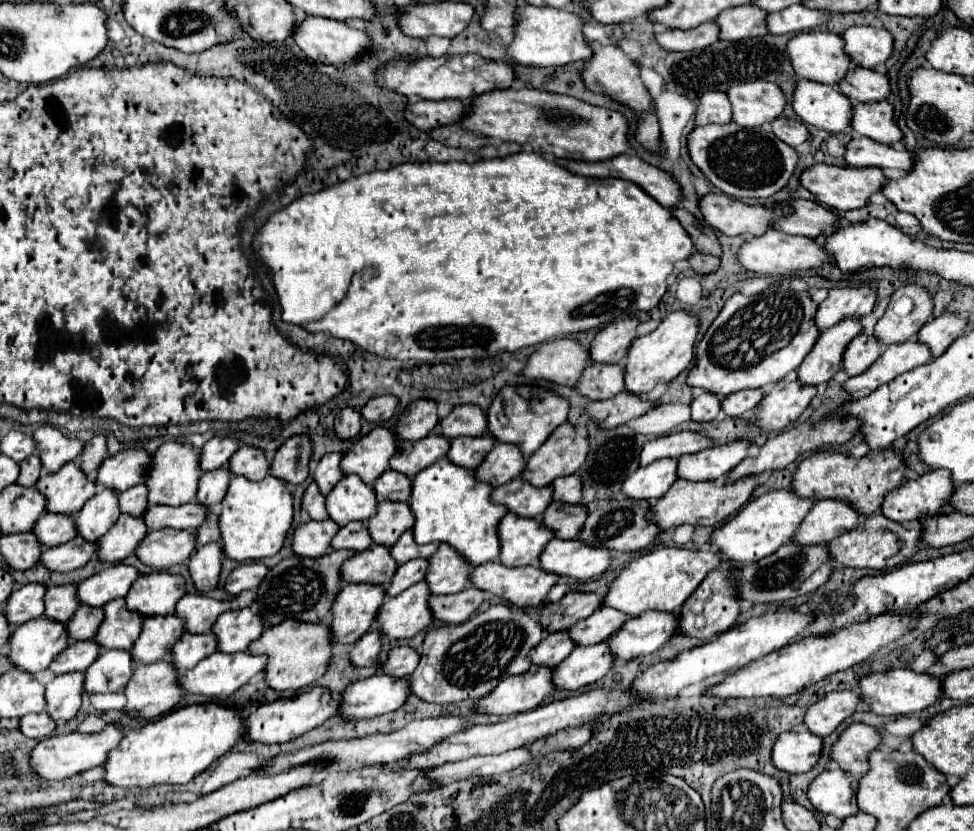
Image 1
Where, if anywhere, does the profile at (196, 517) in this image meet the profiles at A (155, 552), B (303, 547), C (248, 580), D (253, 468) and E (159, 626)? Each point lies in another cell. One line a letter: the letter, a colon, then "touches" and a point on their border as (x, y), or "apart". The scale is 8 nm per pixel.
A: touches (171, 528)
B: apart
C: apart
D: apart
E: apart

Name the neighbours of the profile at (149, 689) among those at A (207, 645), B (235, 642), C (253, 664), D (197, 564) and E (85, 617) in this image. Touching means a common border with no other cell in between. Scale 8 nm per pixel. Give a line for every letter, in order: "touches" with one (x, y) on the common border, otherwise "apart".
A: touches (173, 665)
B: apart
C: touches (178, 684)
D: apart
E: apart

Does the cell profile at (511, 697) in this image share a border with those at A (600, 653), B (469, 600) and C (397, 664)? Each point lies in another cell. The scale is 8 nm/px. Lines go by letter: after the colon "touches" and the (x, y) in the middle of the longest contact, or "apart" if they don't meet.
A: touches (550, 680)
B: apart
C: apart

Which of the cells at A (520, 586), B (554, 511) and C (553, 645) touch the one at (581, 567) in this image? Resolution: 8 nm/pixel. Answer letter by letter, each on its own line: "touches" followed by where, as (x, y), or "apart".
A: touches (547, 572)
B: touches (564, 539)
C: apart

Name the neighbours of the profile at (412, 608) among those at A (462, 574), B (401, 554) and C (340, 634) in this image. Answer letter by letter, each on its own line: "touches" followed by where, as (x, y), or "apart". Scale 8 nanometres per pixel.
A: touches (426, 587)
B: apart
C: touches (377, 611)

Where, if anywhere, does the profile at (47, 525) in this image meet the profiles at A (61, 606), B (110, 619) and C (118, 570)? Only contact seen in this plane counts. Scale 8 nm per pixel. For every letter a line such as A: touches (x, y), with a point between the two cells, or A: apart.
A: apart
B: apart
C: apart

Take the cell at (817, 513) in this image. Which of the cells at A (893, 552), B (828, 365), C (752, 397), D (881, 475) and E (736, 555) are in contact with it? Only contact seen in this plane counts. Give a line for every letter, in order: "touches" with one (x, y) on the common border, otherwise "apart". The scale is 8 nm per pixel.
A: touches (846, 531)
B: apart
C: apart
D: touches (843, 501)
E: touches (801, 521)

